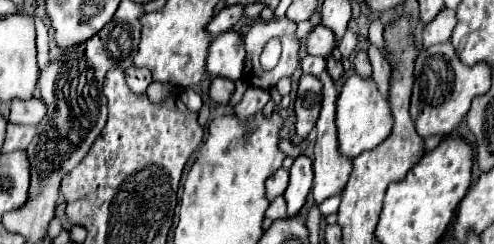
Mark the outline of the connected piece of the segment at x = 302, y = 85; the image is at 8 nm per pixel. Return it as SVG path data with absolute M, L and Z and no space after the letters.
M303 75L299 81L297 101L295 101L295 131L301 139L305 139L317 123L323 103L323 83L313 75Z

